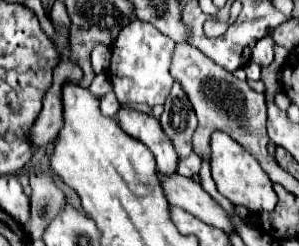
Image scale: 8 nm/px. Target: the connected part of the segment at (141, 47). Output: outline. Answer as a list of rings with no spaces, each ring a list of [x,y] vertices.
[[[133,19],[119,31],[111,45],[111,65],[107,73],[119,103],[147,103],[151,107],[165,103],[173,87],[173,77],[169,73],[173,47],[175,43],[169,37],[165,37],[161,31],[155,31],[151,23],[143,23],[139,19]]]

